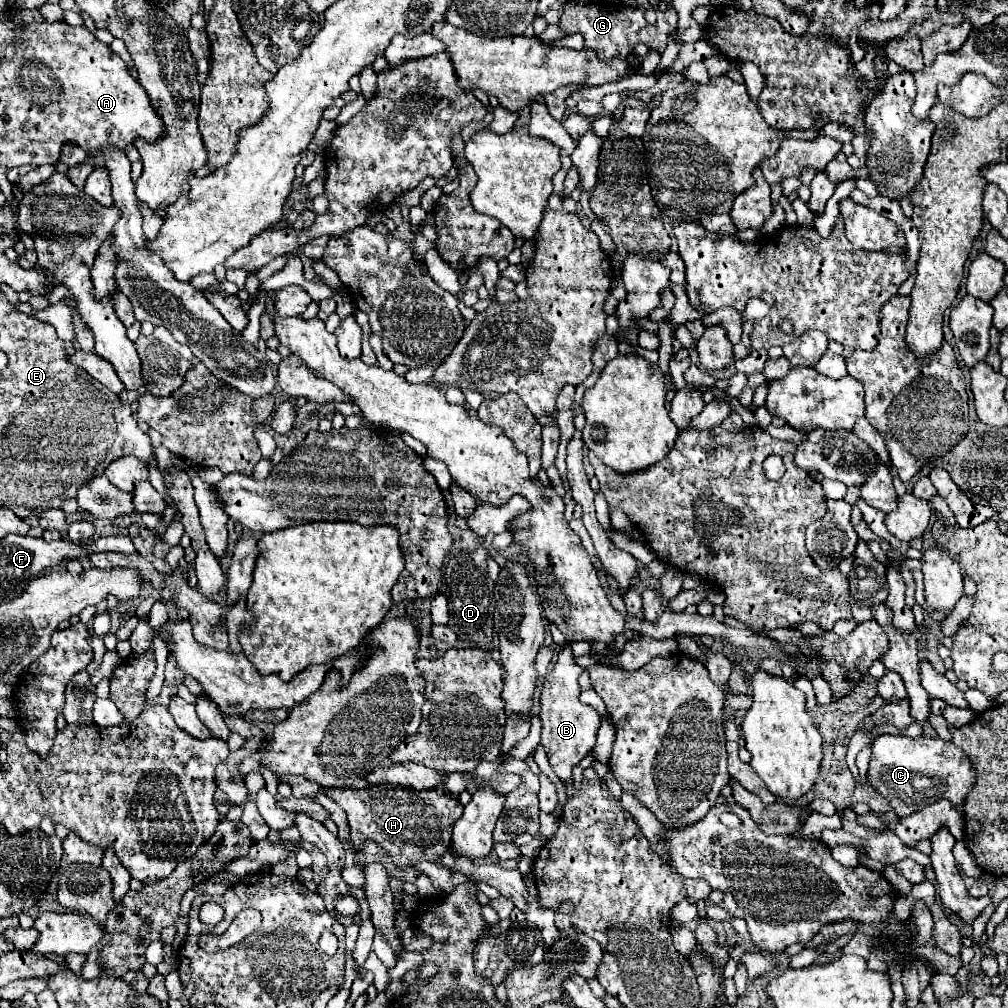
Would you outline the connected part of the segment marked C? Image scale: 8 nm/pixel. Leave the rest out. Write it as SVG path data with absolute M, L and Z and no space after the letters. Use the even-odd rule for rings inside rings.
M878 735L872 745L868 779L898 817L908 817L938 799L948 799L952 805L964 803L976 783L976 771L966 753L940 737L908 739L898 735Z

